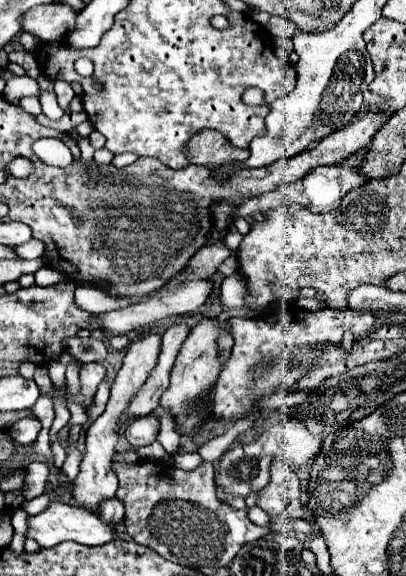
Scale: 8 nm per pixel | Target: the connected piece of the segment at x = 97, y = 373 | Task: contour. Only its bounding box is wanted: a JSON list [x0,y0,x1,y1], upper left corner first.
[74,363,106,405]

